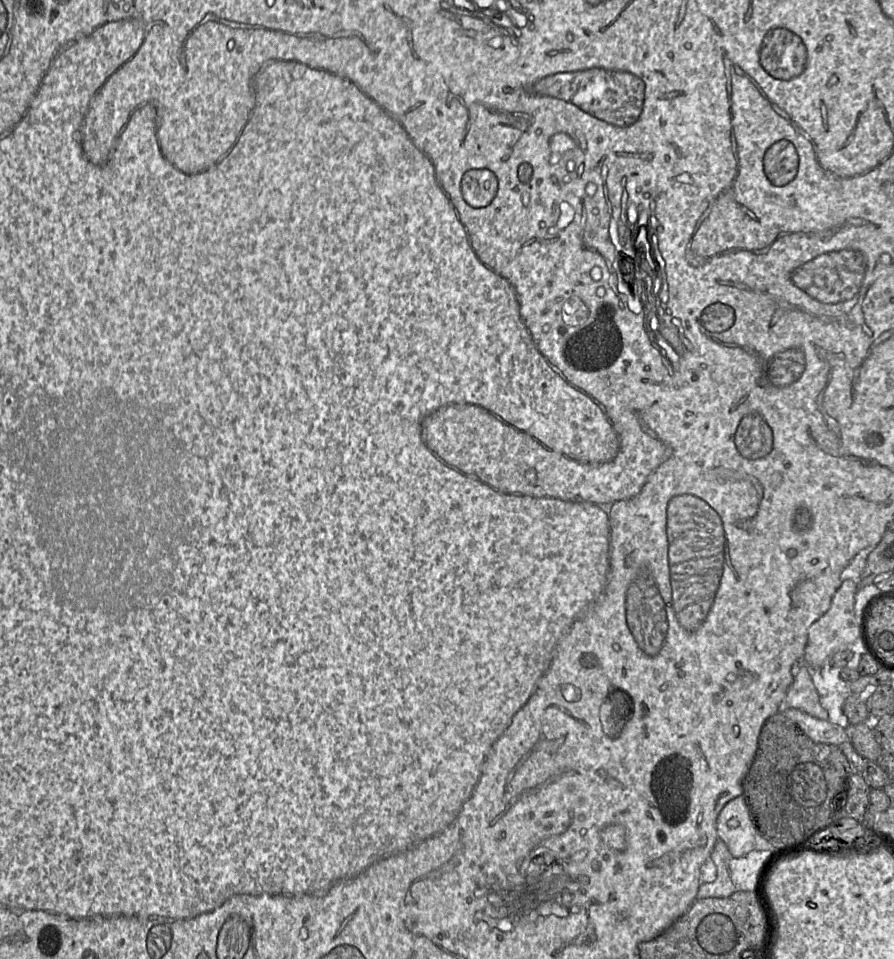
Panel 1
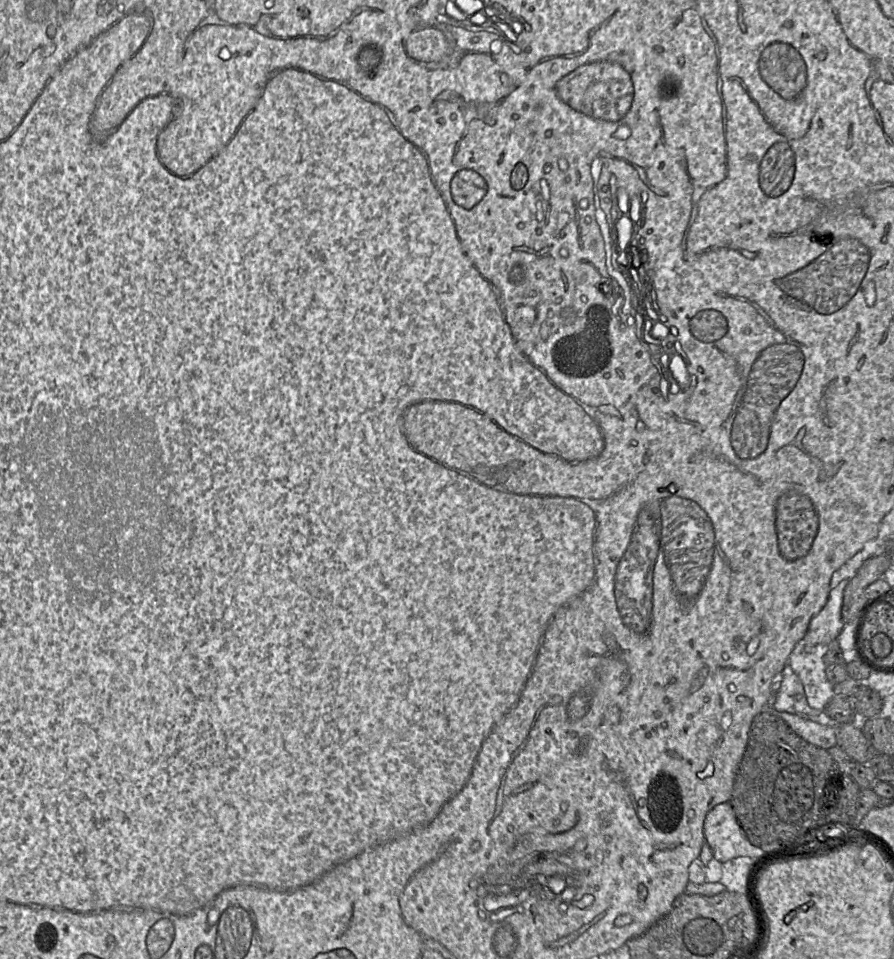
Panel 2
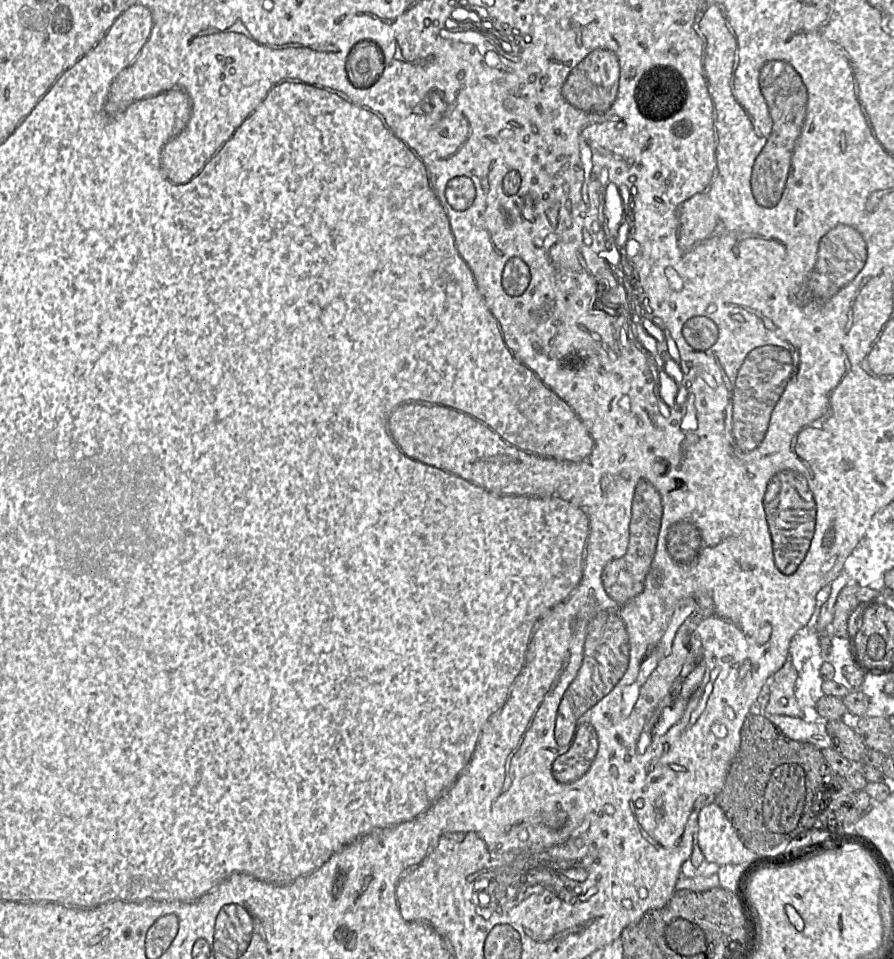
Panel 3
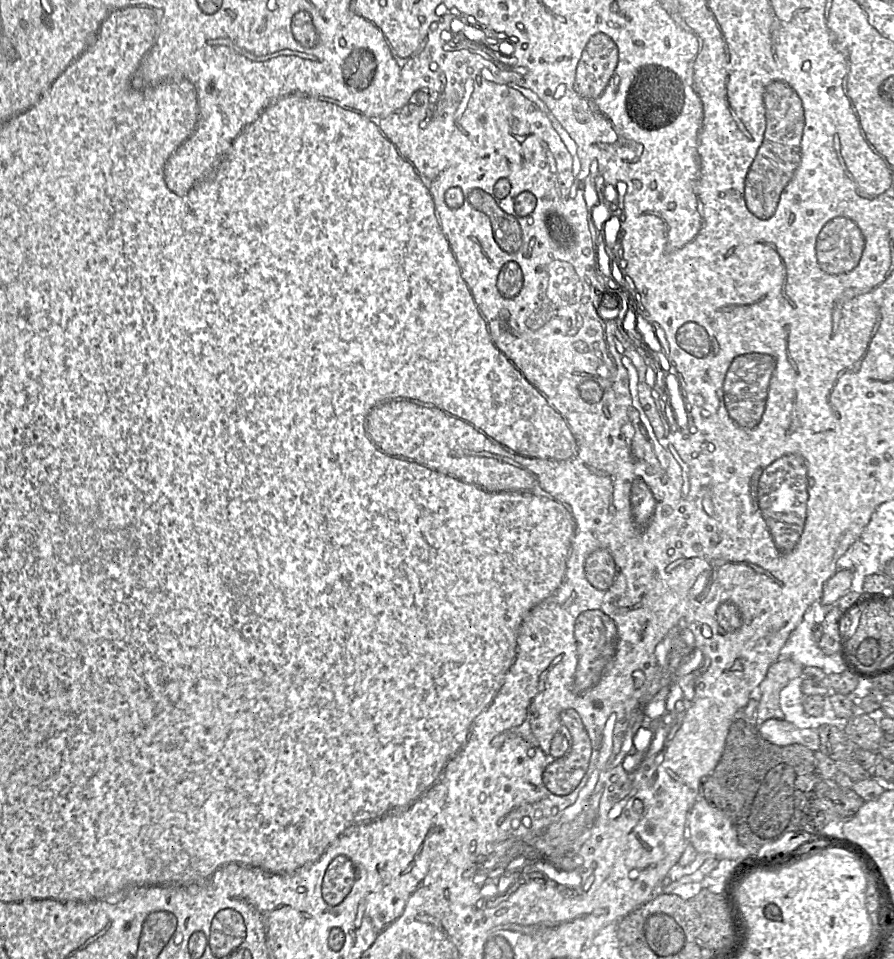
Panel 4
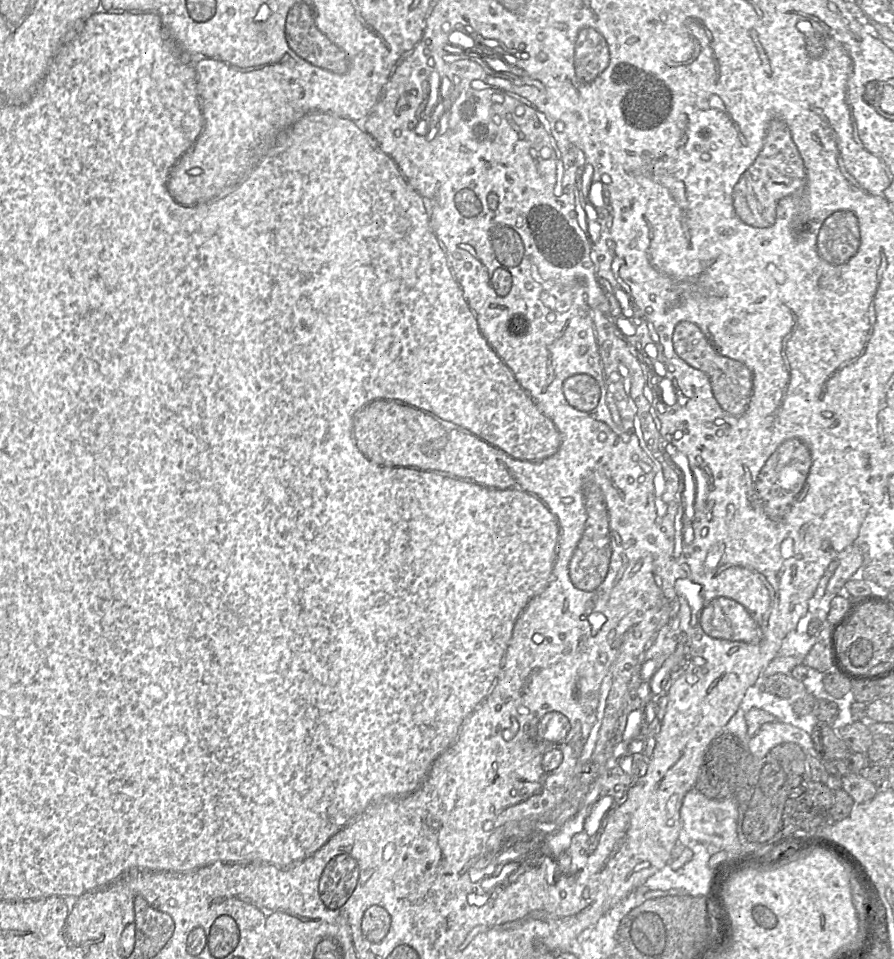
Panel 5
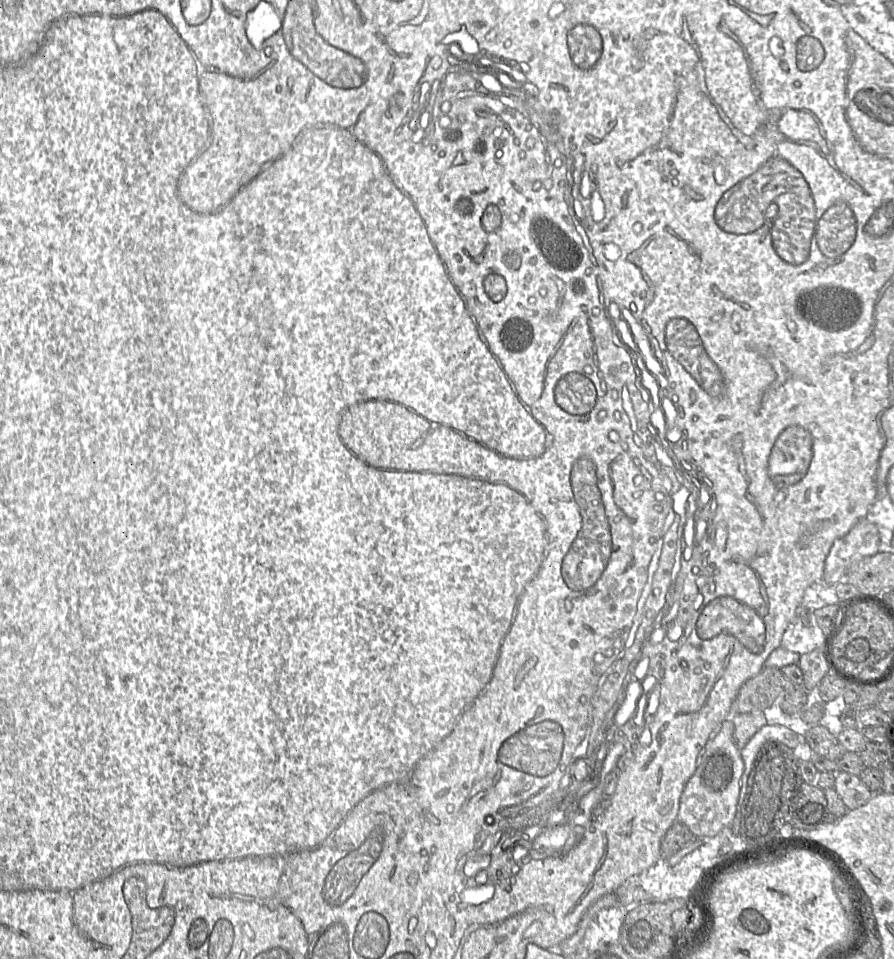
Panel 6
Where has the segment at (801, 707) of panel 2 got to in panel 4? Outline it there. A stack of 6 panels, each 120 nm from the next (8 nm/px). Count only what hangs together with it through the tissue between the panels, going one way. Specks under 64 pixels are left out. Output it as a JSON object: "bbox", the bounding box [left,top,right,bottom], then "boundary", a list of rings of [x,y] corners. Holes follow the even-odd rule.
{"bbox":[755,660,803,727],"boundary":[[[777,660],[770,666],[759,686],[755,726],[760,727],[770,719],[784,720],[780,694],[793,679],[802,676],[802,671],[803,667],[791,660]]]}

